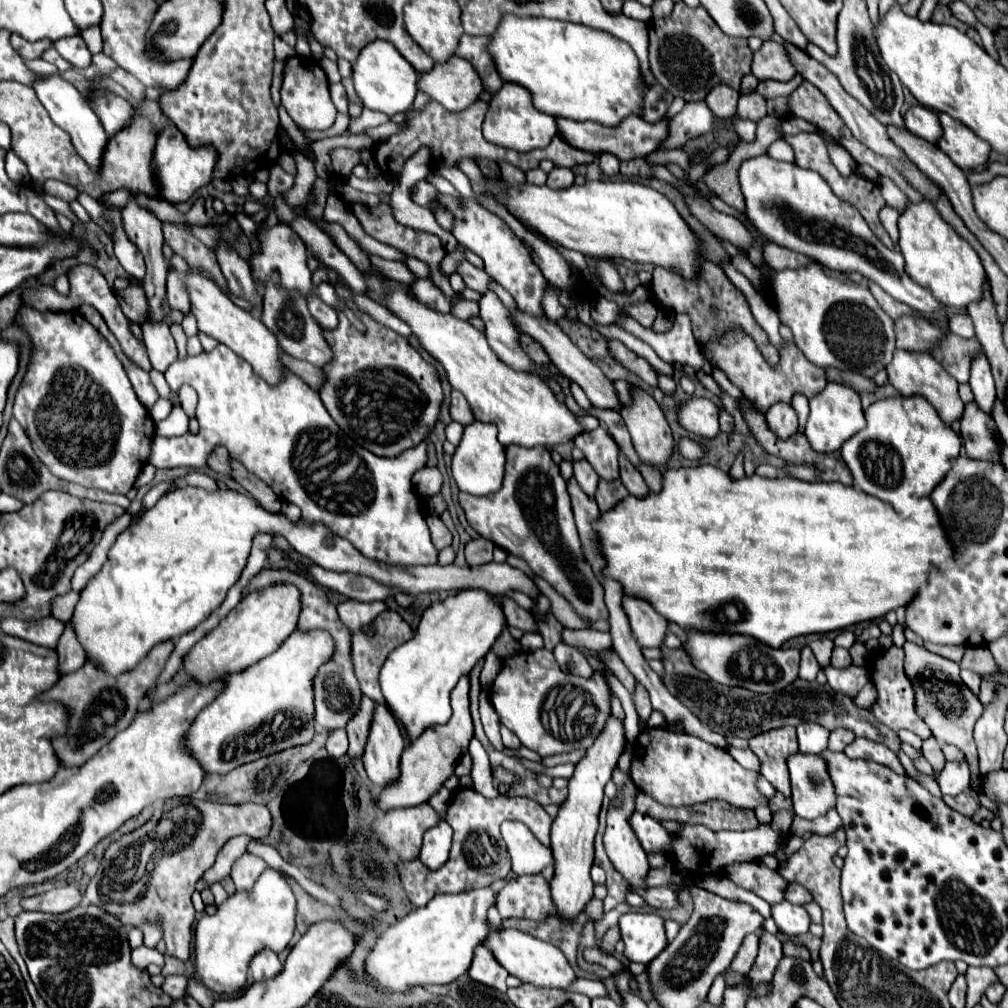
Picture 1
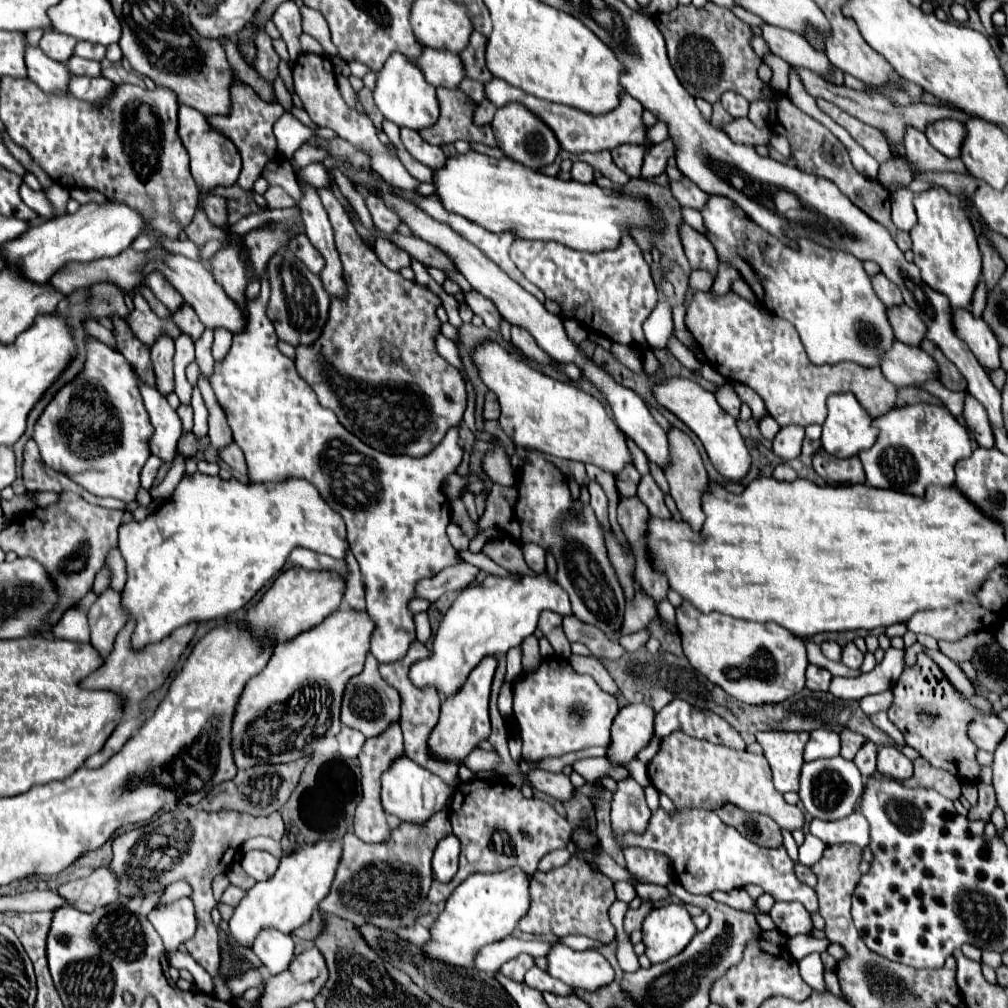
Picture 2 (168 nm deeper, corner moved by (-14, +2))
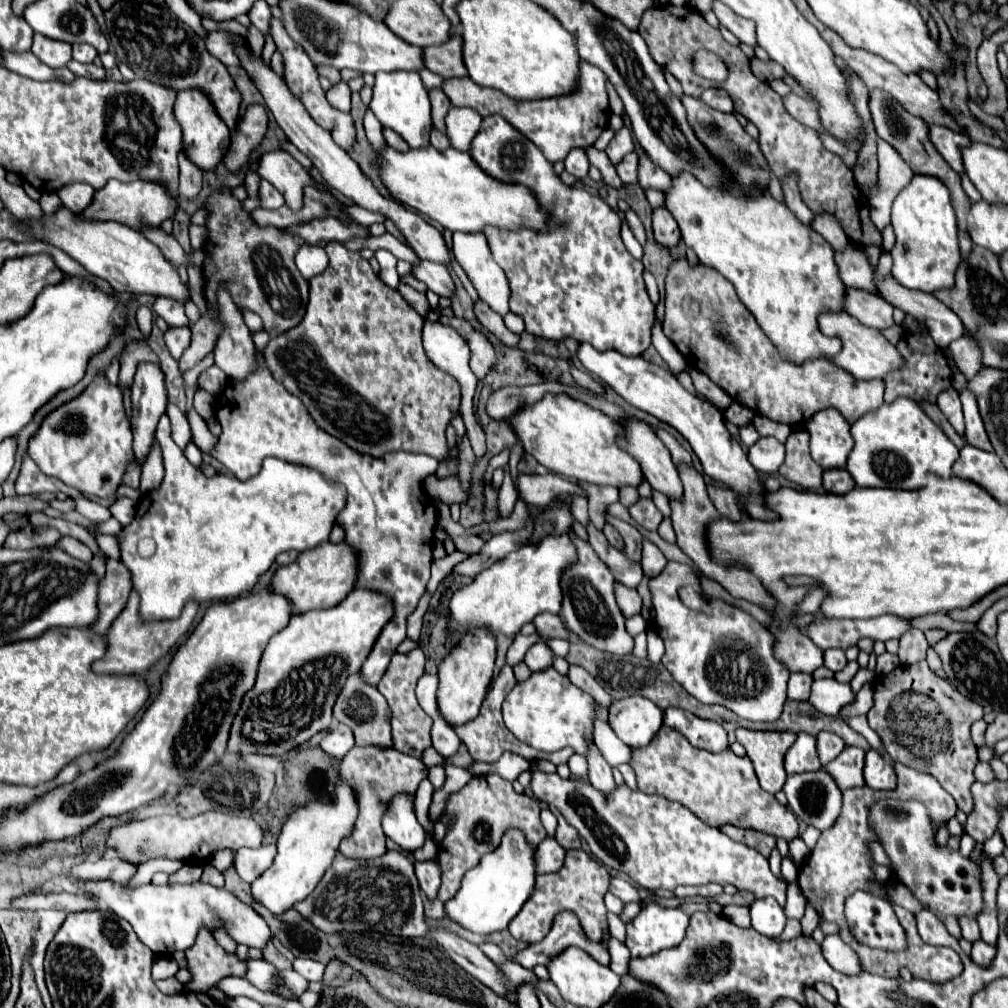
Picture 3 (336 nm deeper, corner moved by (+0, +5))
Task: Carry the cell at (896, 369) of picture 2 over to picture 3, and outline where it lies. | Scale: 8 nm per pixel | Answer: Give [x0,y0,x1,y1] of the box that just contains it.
[818,312,902,380]

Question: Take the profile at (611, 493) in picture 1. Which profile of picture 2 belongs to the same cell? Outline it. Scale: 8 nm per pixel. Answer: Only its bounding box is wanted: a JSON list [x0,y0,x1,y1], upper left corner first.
[618,497,648,543]

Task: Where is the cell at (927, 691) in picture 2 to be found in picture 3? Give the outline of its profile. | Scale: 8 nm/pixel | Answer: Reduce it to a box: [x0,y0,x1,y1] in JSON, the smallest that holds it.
[868,660,982,814]

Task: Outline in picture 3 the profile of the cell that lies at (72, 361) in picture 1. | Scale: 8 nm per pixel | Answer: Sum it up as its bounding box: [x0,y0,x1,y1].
[28,376,132,498]

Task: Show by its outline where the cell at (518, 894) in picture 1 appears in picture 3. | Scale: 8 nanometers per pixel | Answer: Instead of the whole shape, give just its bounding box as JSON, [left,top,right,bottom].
[508,850,610,944]

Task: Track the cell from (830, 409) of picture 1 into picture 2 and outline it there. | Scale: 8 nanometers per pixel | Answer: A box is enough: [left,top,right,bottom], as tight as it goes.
[822,393,878,457]

